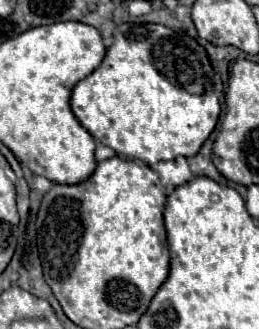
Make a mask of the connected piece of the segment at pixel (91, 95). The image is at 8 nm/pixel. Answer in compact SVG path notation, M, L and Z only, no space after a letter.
M119 24L113 32L113 44L107 48L107 54L103 58L103 62L99 64L97 70L93 70L87 78L83 78L71 92L71 110L75 114L75 118L81 122L81 126L101 144L113 148L117 154L121 156L127 156L127 158L137 158L137 160L143 160L147 162L149 166L155 166L157 162L161 160L173 160L177 156L195 156L201 148L201 144L209 138L209 134L213 132L217 120L219 120L219 112L221 112L221 106L219 106L219 96L213 92L215 90L215 82L213 82L213 68L211 68L211 62L207 58L207 52L203 46L197 44L195 38L187 36L185 32L175 32L167 26L161 26L161 24Z

